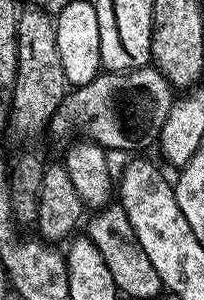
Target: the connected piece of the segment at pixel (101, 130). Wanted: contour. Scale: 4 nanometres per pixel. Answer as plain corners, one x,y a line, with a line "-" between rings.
152,64
145,65
142,69
128,69
122,73
102,71
97,74
91,83
70,88
65,98
59,103
54,117
50,119
48,132
53,132
57,137
72,138
76,129
82,129
84,136
90,141
102,145
106,151
129,149
145,149
148,145
158,144
163,123
167,119
167,111
171,111
175,100
175,90
169,81

